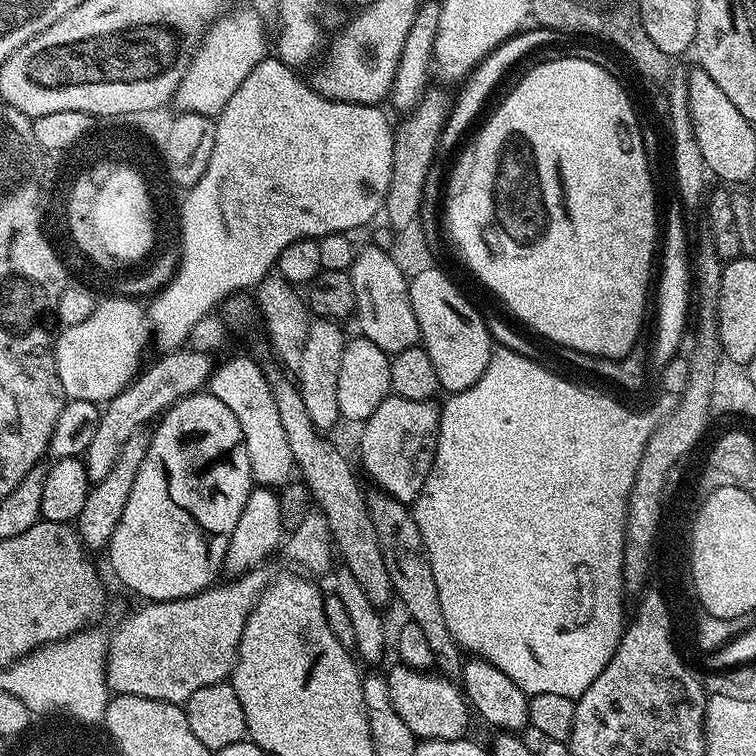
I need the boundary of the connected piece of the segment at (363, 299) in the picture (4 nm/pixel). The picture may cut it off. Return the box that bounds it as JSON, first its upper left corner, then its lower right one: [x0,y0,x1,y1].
[347,247,420,354]

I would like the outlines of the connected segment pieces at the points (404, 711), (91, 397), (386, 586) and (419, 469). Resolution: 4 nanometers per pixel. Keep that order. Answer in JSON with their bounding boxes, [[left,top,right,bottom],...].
[[386,662,470,741],[55,298,150,405],[266,367,395,609],[360,394,440,506]]

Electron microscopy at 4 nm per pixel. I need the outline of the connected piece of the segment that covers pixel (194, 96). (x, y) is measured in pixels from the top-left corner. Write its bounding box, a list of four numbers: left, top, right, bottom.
[174,8,266,117]

